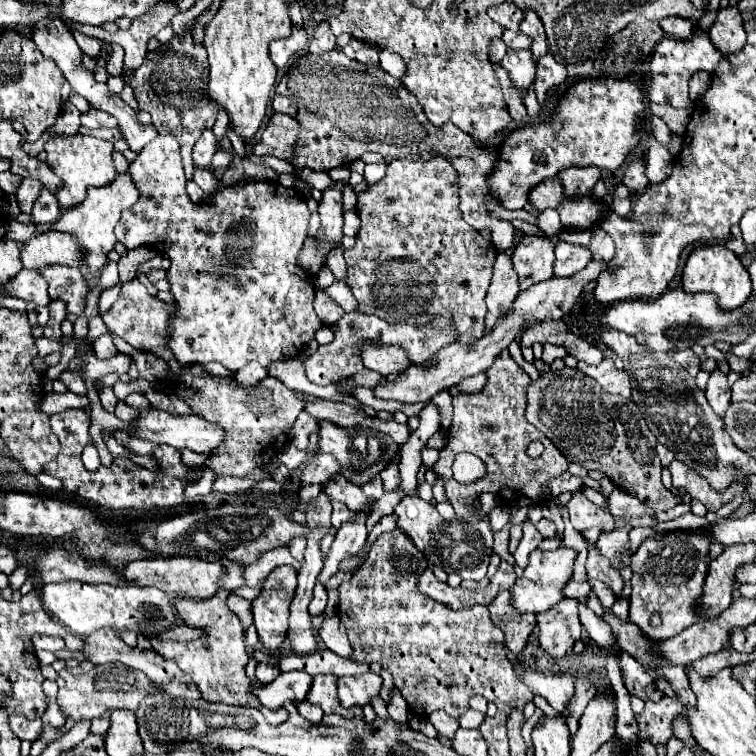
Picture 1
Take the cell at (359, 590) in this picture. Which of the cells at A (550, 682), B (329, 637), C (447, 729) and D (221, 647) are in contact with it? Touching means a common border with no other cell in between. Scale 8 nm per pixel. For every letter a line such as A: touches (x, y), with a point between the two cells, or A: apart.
A: touches (526, 685)
B: touches (347, 637)
C: touches (445, 712)
D: apart

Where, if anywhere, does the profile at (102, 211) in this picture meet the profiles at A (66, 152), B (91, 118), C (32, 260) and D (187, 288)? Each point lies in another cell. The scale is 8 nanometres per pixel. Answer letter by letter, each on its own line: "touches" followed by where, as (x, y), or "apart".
A: touches (86, 193)
B: apart
C: touches (76, 241)
D: touches (129, 207)

